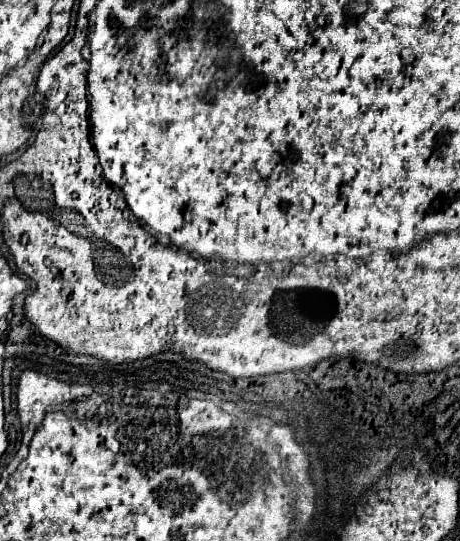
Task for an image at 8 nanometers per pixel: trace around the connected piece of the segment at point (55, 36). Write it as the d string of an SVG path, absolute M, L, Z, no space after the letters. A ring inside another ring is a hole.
M53 23L53 25L49 25L49 31L45 31L45 35L43 35L43 37L45 37L45 41L43 41L43 45L41 45L41 47L37 47L37 51L39 51L39 49L43 51L41 55L43 55L45 59L49 57L51 49L56 48L66 36L67 31L63 31L65 27L67 27L67 25L55 25L55 23Z

